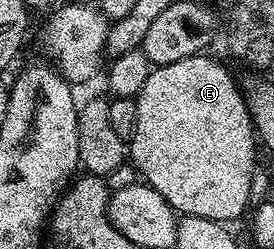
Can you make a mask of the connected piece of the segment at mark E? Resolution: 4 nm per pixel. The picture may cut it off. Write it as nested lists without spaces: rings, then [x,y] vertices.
[[[208,56],[187,57],[178,59],[178,63],[153,68],[146,79],[146,87],[134,98],[136,126],[130,138],[130,161],[136,164],[146,184],[158,191],[177,214],[229,223],[242,216],[244,208],[246,213],[252,201],[252,173],[258,167],[258,138],[241,86],[236,86],[226,66]]]

